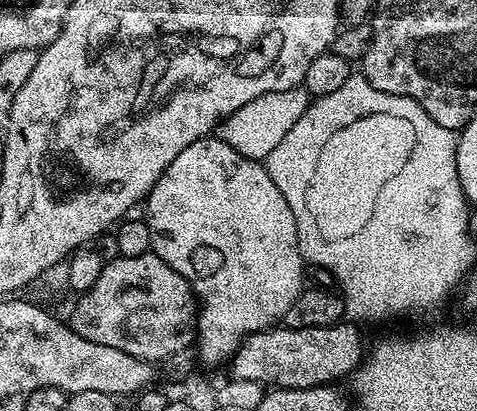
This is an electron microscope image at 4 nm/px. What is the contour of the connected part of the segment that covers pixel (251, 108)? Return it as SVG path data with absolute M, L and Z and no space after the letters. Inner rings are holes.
M304 86L283 89L283 93L263 93L263 97L255 97L255 101L247 101L240 109L235 109L231 117L221 120L215 132L216 138L222 139L235 153L239 153L248 159L263 161L287 137L295 121L303 117L303 113L309 108L311 96L305 91Z

